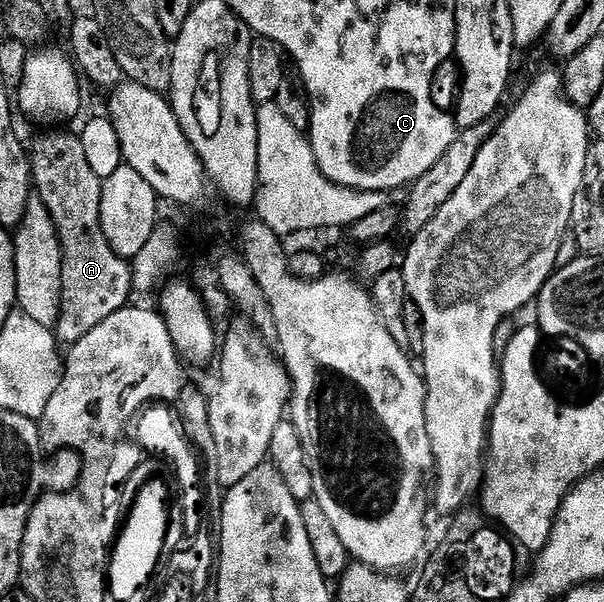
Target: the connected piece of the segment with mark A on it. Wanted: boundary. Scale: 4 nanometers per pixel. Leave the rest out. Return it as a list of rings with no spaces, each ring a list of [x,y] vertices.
[[[50,130],[47,136],[42,136],[35,142],[29,153],[32,184],[37,197],[45,205],[62,243],[62,309],[58,315],[56,335],[63,345],[72,346],[87,336],[104,318],[116,314],[131,303],[130,296],[134,292],[133,270],[131,261],[118,256],[116,250],[108,242],[102,229],[102,186],[104,180],[97,176],[89,166],[84,146],[77,135],[70,130]]]

